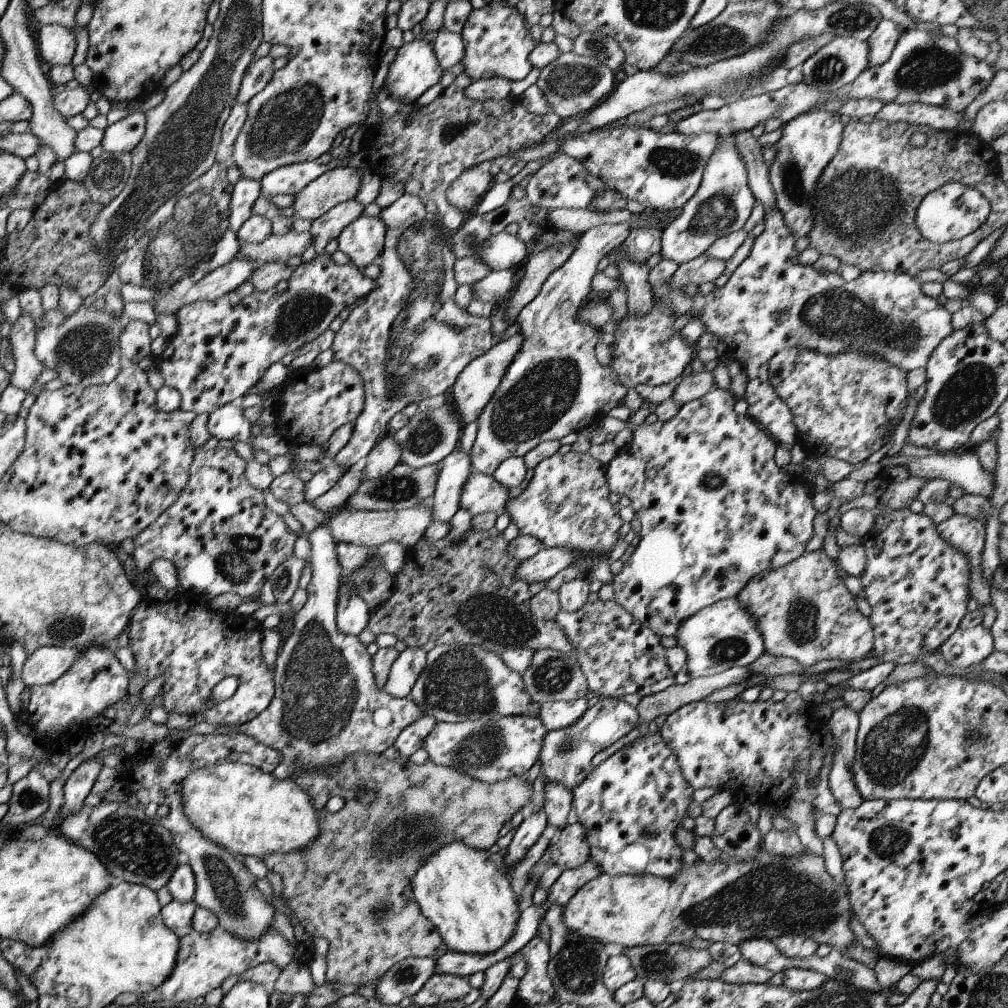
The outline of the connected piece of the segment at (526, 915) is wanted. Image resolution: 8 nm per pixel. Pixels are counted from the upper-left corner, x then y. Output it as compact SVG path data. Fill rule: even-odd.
M587 860L583 866L579 866L579 868L575 868L575 870L565 870L565 872L561 872L561 876L553 882L553 886L549 888L549 892L547 892L547 902L543 904L543 906L529 906L529 908L525 908L523 912L521 912L521 916L519 916L519 920L517 920L517 926L515 926L515 932L513 932L513 936L509 938L509 942L507 944L503 944L503 948L501 950L497 950L497 952L493 952L493 954L483 954L483 956L473 956L473 954L459 954L459 952L445 952L439 960L435 960L435 974L441 974L441 976L459 976L459 978L469 978L473 972L485 972L487 968L491 968L493 964L497 964L497 962L503 962L503 960L507 960L507 958L511 958L517 950L523 950L535 936L537 936L537 926L539 926L539 920L545 916L545 912L549 910L549 906L553 906L553 904L559 904L559 906L567 906L569 904L569 900L571 900L571 896L575 896L575 892L579 890L579 888L583 888L589 880L593 880L593 878L597 878L601 874L601 868L595 864L595 862L591 862L591 860Z

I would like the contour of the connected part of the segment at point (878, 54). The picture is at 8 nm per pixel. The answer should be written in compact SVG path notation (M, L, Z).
M881 20L877 24L877 28L873 30L873 34L865 40L869 46L867 68L879 68L881 64L885 64L895 48L899 36L901 36L901 30L897 30L897 26L891 20Z

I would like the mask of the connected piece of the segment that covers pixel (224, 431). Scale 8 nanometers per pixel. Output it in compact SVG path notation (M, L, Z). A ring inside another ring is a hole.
M239 402L225 404L209 414L207 418L207 432L211 438L217 440L235 440L235 442L247 442L249 436L249 422L243 418L243 408Z

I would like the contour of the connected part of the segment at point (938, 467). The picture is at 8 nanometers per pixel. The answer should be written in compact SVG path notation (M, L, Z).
M959 450L959 452L945 452L945 454L935 454L929 458L909 458L909 456L883 456L881 458L881 468L905 468L909 472L909 476L915 478L925 478L925 480L949 480L953 482L953 486L961 488L963 494L967 496L983 496L983 498L991 498L993 488L995 488L995 476L991 476L989 472L985 472L985 468L981 468L979 458L973 450Z

